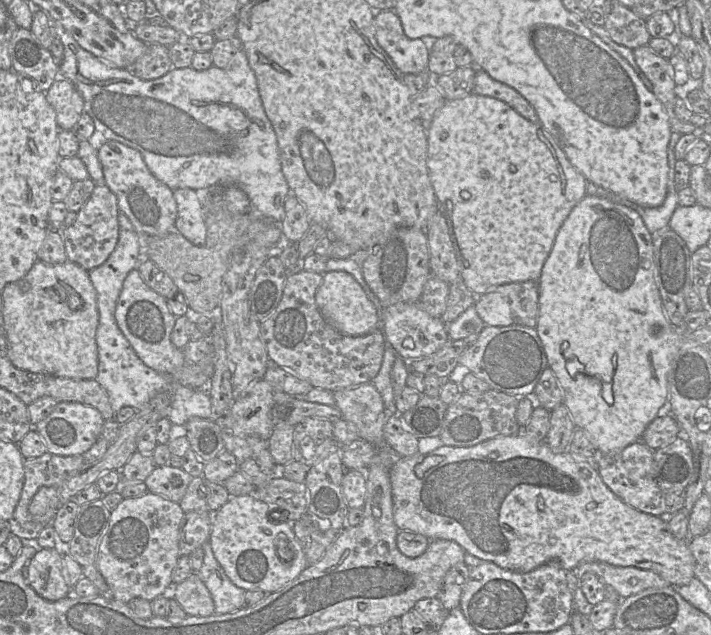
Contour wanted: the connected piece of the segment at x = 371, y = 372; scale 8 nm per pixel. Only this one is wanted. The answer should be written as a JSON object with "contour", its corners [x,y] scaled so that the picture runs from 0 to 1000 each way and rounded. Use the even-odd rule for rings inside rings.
{"contour":[[[428,424],[404,435],[391,482],[366,509],[366,529],[380,572],[409,583],[440,609],[466,617],[519,603],[537,573],[543,537],[540,524],[532,515],[513,528],[491,529],[461,510],[443,472],[453,441],[454,431]]]}

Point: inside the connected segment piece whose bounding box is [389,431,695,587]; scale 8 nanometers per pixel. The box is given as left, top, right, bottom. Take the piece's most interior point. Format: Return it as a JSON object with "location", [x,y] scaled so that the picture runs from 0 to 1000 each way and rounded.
{"location":[720,789]}

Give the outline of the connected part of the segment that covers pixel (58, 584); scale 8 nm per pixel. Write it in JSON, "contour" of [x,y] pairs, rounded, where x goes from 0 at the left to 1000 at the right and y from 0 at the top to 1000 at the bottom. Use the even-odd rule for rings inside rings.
{"contour":[[[76,863],[53,865],[39,883],[38,918],[69,946],[93,942],[103,932],[89,907],[89,876]]]}

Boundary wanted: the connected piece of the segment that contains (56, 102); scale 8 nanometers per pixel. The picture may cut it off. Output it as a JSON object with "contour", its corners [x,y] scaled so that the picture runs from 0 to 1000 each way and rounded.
{"contour":[[[83,120],[65,145],[84,205],[103,205],[118,178],[118,157],[101,129]]]}

